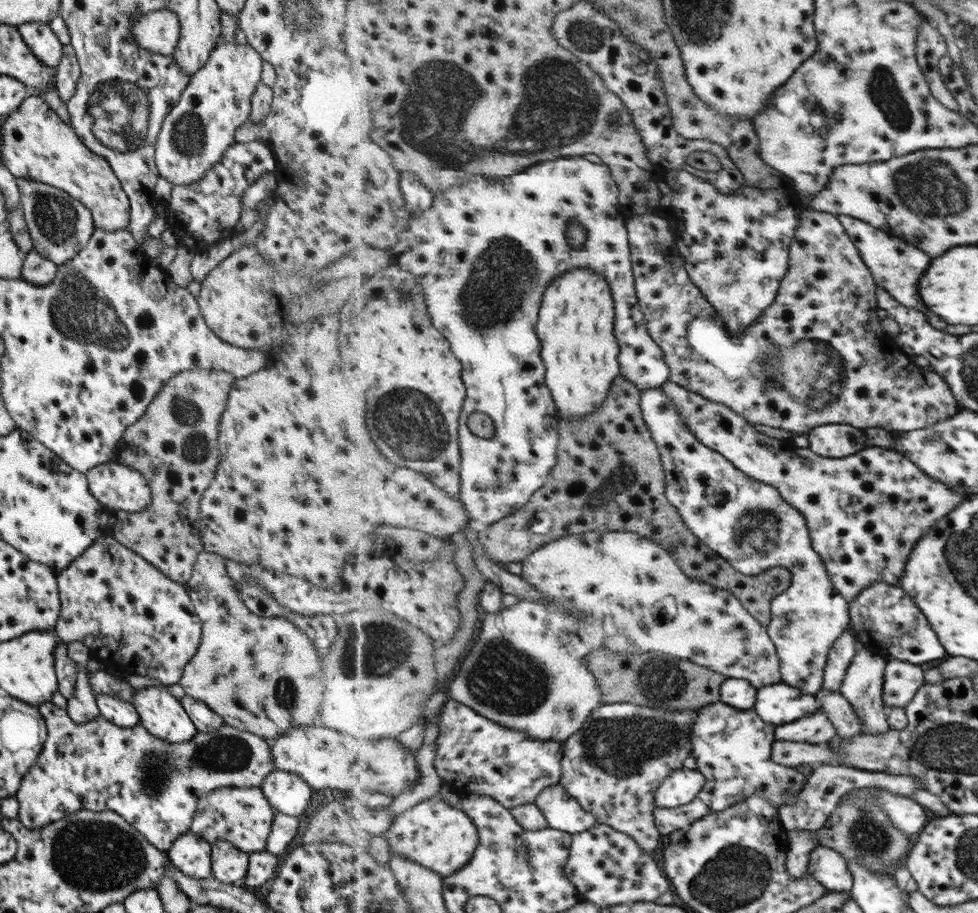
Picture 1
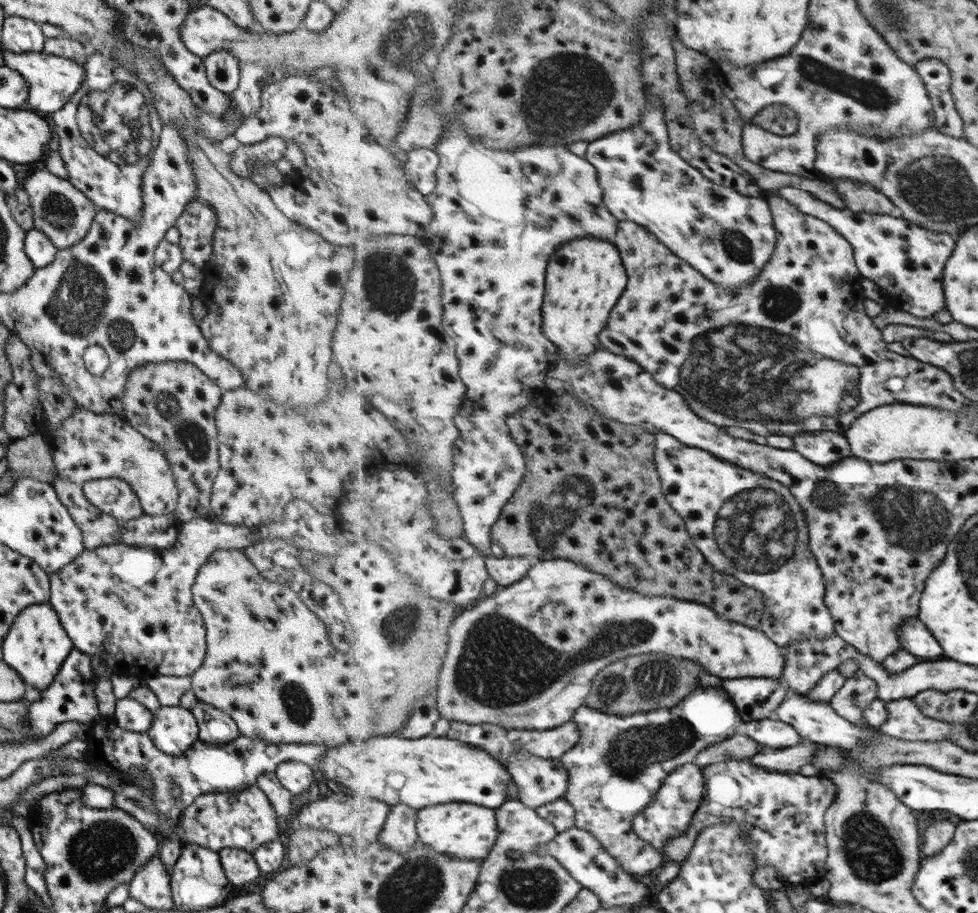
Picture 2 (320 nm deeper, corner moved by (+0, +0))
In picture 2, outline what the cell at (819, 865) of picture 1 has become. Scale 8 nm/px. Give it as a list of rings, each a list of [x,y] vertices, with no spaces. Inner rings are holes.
[[[749,758],[741,759],[741,760],[724,760],[723,762],[716,762],[715,764],[710,764],[707,767],[703,767],[704,776],[706,777],[706,794],[703,802],[700,804],[699,810],[694,814],[694,822],[691,825],[691,828],[684,832],[681,836],[676,836],[672,838],[664,848],[664,854],[666,860],[673,860],[677,863],[681,864],[681,862],[685,862],[699,835],[706,829],[711,826],[715,826],[716,824],[721,824],[723,822],[732,822],[735,820],[736,822],[743,823],[747,829],[751,829],[748,832],[751,836],[750,846],[752,846],[752,854],[754,854],[754,862],[756,862],[757,870],[759,865],[763,864],[773,864],[774,868],[777,869],[784,878],[786,878],[786,884],[791,885],[802,885],[803,887],[810,887],[811,884],[815,884],[820,879],[826,878],[827,872],[827,861],[828,861],[828,840],[826,833],[826,812],[827,809],[836,801],[838,795],[838,786],[832,782],[831,778],[827,775],[815,775],[815,776],[803,776],[799,773],[791,774],[785,772],[773,772],[772,770],[767,770],[766,768],[761,768],[757,764],[754,764]]]

